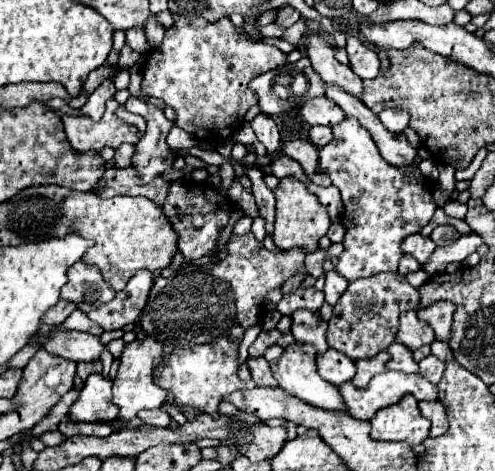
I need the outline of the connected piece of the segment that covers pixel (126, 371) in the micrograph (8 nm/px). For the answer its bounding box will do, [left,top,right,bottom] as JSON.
[112,338,166,430]

